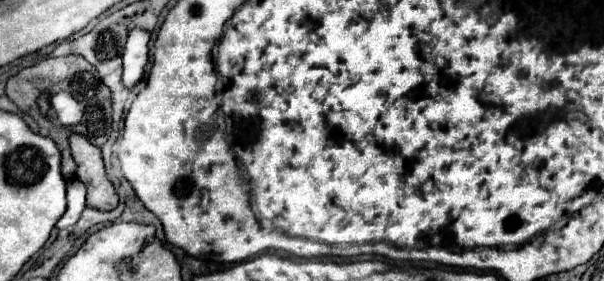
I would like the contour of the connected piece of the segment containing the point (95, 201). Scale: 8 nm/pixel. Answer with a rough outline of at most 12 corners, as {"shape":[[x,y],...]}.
{"shape":[[70,134],[76,176],[88,206],[112,210],[118,194],[104,172],[102,152]]}

